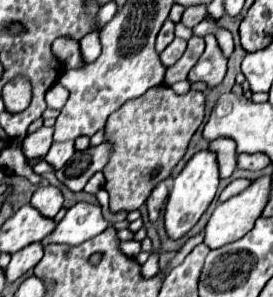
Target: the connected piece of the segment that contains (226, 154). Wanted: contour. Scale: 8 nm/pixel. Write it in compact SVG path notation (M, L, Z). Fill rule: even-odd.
M220 137L210 143L210 149L218 153L218 165L220 165L220 177L230 177L236 169L236 143L228 137Z

